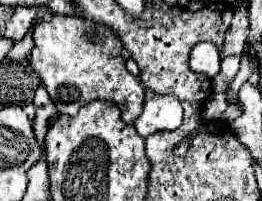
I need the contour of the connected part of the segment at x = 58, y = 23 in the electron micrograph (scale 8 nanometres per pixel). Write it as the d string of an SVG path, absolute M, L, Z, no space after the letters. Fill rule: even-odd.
M47 16L33 30L35 48L31 50L31 66L41 76L59 114L75 116L79 108L91 100L111 100L119 106L121 118L133 124L143 112L145 90L137 76L129 74L121 56L123 44L119 36L103 24L89 22L81 16Z

